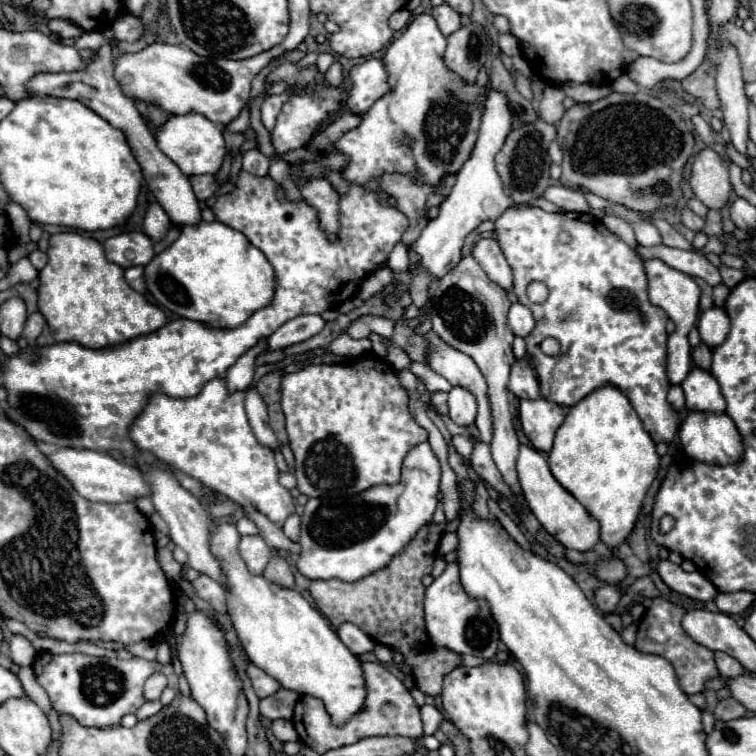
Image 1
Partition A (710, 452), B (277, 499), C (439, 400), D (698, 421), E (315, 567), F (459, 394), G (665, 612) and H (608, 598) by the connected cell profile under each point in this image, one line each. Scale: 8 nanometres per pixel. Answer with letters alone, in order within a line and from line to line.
A D
B
C
E
F
G
H

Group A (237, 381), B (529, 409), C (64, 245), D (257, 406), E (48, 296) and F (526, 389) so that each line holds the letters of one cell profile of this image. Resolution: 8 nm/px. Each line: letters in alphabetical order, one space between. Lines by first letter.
A
B
C E
D
F

